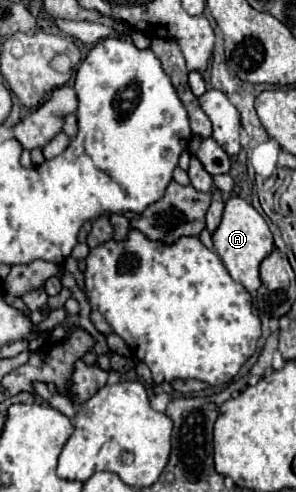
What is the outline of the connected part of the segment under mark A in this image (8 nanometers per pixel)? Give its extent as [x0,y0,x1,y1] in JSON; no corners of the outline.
[212,197,274,293]

